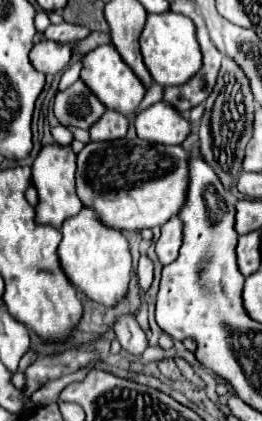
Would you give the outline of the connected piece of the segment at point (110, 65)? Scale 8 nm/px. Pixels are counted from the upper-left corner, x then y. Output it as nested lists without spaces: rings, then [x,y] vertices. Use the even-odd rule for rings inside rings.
[[[112,44],[106,46],[96,46],[94,50],[90,50],[84,58],[82,58],[82,72],[80,78],[86,80],[86,84],[90,84],[90,90],[94,90],[94,96],[98,96],[98,100],[102,100],[102,104],[108,110],[114,110],[126,118],[134,116],[134,108],[138,108],[138,104],[142,102],[142,96],[146,94],[146,88],[142,86],[142,82],[136,78],[136,74],[124,64],[124,60],[120,58],[120,54],[112,48]]]

